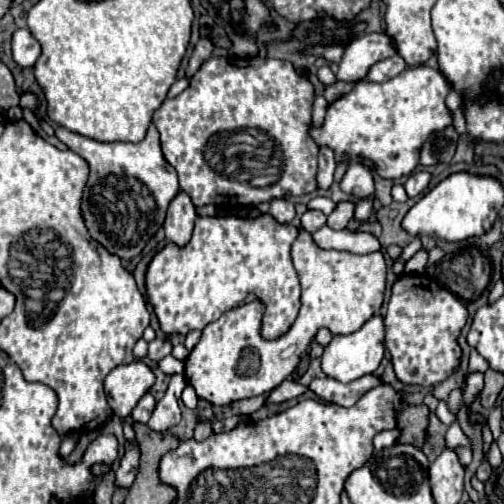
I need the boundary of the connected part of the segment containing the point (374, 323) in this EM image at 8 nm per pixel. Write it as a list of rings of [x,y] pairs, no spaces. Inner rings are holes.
[[[376,314],[358,332],[352,332],[346,336],[334,336],[322,354],[322,370],[326,372],[326,376],[338,382],[352,382],[360,376],[372,374],[380,366],[384,356],[384,330],[386,330],[384,318]]]

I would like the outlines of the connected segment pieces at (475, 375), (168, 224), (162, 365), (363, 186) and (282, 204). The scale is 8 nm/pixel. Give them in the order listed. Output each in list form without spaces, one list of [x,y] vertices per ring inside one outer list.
[[[472,372],[468,376],[466,384],[468,386],[466,386],[466,392],[464,392],[464,400],[466,400],[466,404],[470,404],[478,396],[478,392],[482,390],[482,386],[484,386],[484,374],[482,372]]]
[[[180,190],[172,198],[168,212],[166,212],[166,222],[164,222],[166,240],[170,240],[178,246],[184,246],[192,236],[194,220],[196,220],[196,208],[190,202],[190,196]]]
[[[166,356],[158,362],[158,368],[164,372],[164,374],[182,374],[184,372],[184,362],[176,360],[174,356]]]
[[[350,162],[342,182],[340,182],[340,188],[354,196],[354,198],[366,198],[374,192],[374,176],[372,176],[372,170],[364,164],[364,162]]]
[[[272,200],[270,202],[270,214],[278,220],[278,222],[282,222],[282,224],[286,224],[286,222],[292,222],[292,218],[296,216],[296,210],[294,210],[294,204],[292,202],[288,202],[288,200]]]

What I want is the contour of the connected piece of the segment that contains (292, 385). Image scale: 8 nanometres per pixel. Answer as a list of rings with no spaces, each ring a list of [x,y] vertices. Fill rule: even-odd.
[[[284,380],[278,388],[274,388],[266,400],[266,404],[278,404],[278,402],[286,402],[290,398],[296,398],[300,394],[304,394],[308,388],[298,384],[298,382],[290,382],[290,380]]]

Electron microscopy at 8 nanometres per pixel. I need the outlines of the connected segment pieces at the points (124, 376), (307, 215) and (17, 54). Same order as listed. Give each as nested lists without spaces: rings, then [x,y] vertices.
[[[134,360],[126,366],[116,366],[104,380],[112,412],[120,418],[130,416],[138,400],[150,390],[154,382],[154,372],[142,360]]]
[[[306,210],[306,212],[302,214],[300,222],[302,222],[302,228],[312,234],[312,232],[320,230],[320,228],[326,224],[326,216],[324,216],[322,212],[318,212],[318,210]]]
[[[22,28],[22,30],[14,32],[14,36],[12,36],[12,54],[14,54],[14,60],[22,68],[34,66],[34,62],[38,60],[38,56],[40,56],[40,44],[30,34],[28,28]]]

